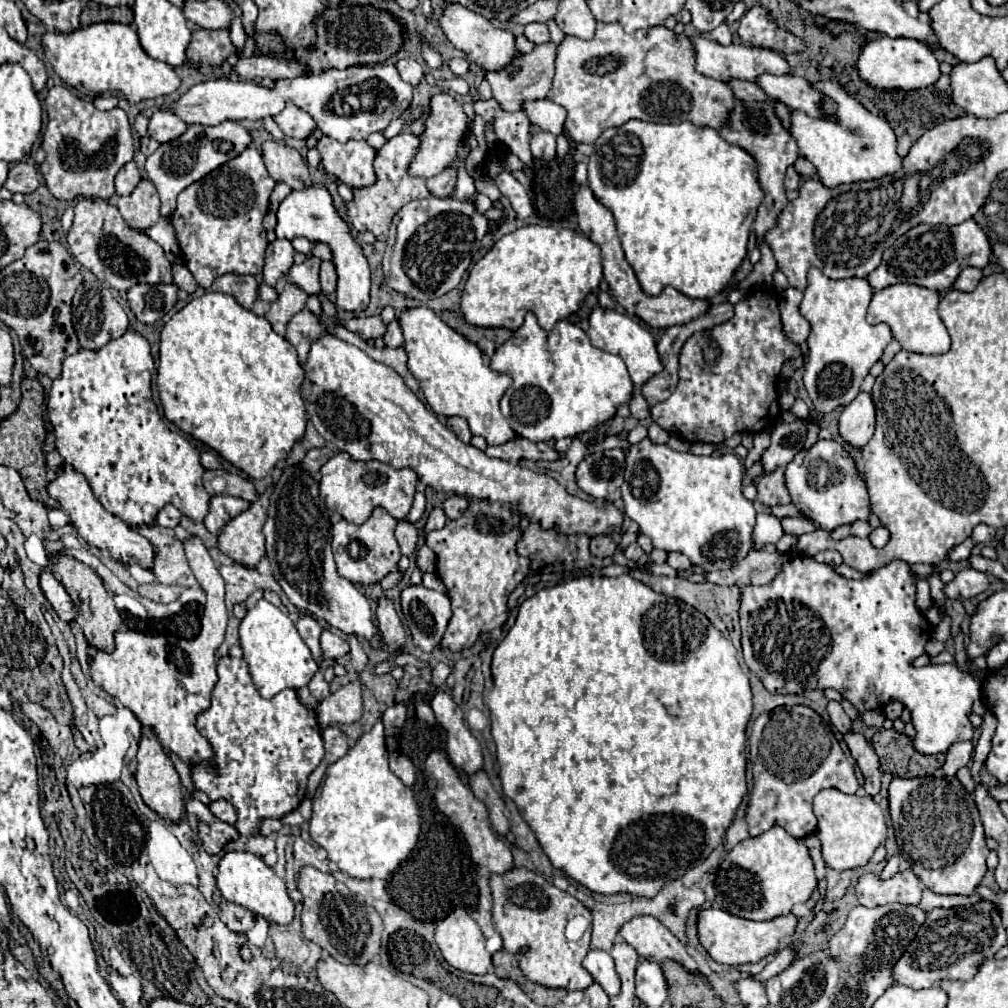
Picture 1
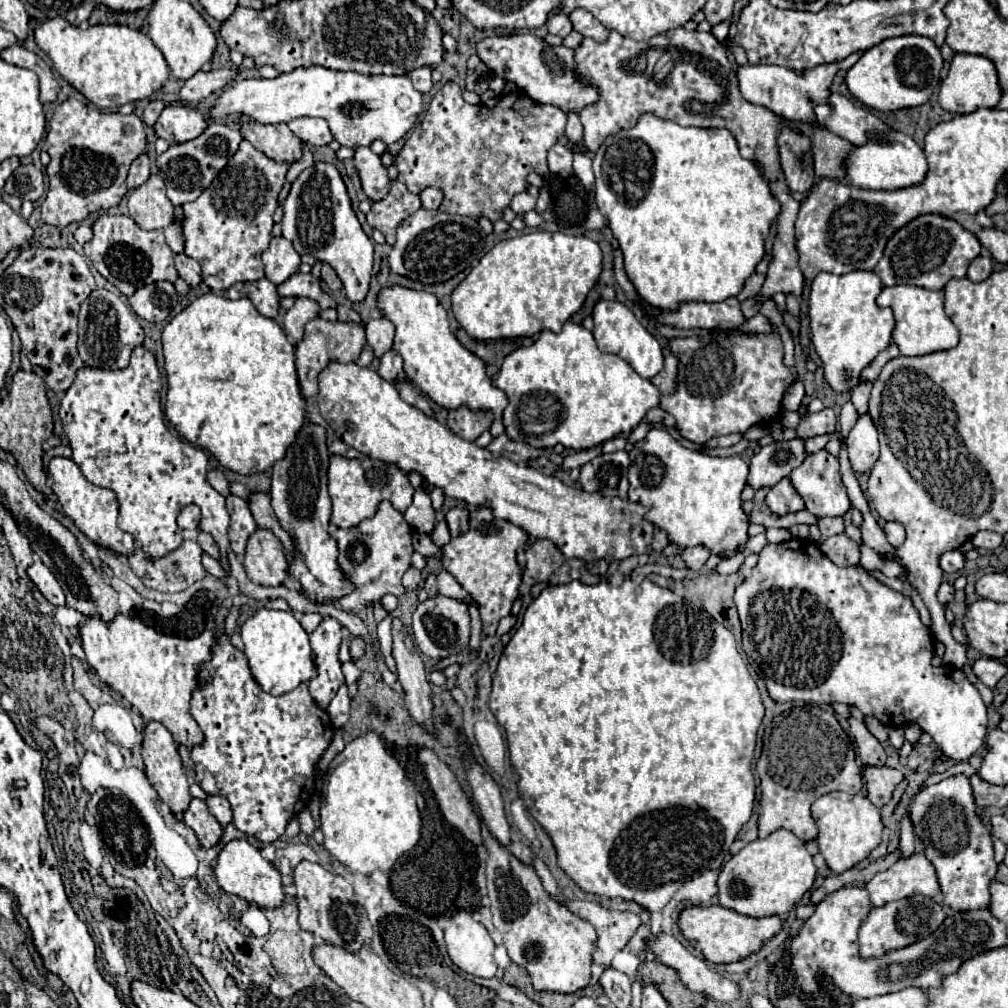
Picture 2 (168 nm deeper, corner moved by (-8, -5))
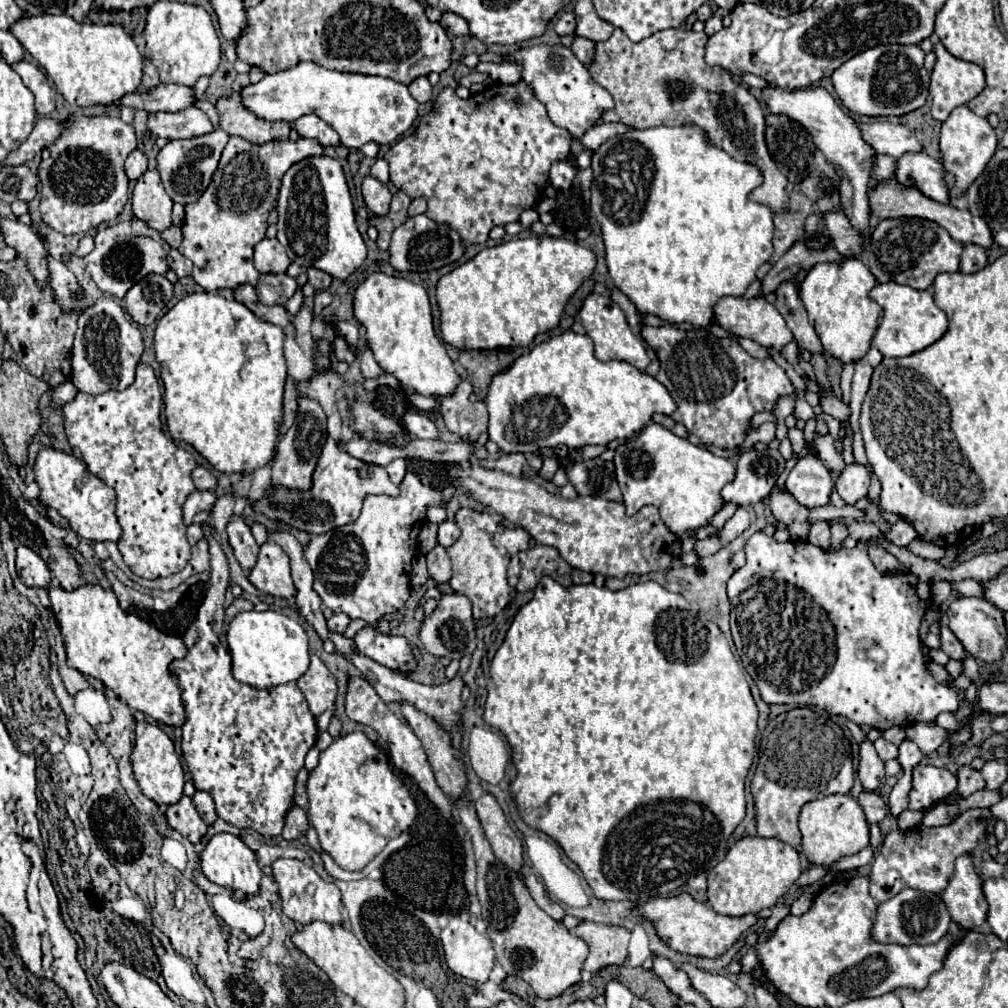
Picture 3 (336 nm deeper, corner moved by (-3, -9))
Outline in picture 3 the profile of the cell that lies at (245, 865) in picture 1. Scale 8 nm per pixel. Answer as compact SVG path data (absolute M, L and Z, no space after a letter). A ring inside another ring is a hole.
M217 834L209 840L205 850L201 852L201 870L213 884L219 884L223 888L241 890L247 896L259 894L259 882L263 878L263 872L257 864L255 852L245 846L245 842L239 836L233 834Z

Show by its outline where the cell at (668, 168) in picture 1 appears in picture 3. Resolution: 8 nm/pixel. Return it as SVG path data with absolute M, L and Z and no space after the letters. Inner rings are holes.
M681 124L681 126L655 126L647 130L629 130L625 134L617 134L609 138L595 154L591 162L593 170L593 184L591 184L591 210L595 218L601 224L603 230L603 242L607 250L607 266L609 274L615 282L615 286L637 306L641 314L655 314L659 318L665 318L669 322L691 322L695 326L705 326L713 322L711 308L715 302L723 296L743 296L747 286L755 280L755 272L761 264L765 264L771 258L773 246L773 212L765 204L753 202L749 194L763 182L763 174L759 168L751 162L739 162L731 158L723 148L713 146L707 132L701 128L695 128L695 124Z

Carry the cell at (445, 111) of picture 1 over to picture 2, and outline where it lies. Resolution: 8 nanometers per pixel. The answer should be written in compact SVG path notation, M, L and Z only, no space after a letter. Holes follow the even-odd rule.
M446 82L432 98L426 118L412 130L410 138L396 154L398 180L408 186L412 194L420 194L424 188L432 186L444 192L444 200L438 210L448 214L460 214L478 220L486 216L490 222L502 218L504 208L510 206L514 194L520 194L528 188L528 174L548 174L546 154L548 150L564 136L566 114L552 104L538 104L528 94L516 90L500 94L492 108L478 104L472 106L462 100L460 86L456 82Z

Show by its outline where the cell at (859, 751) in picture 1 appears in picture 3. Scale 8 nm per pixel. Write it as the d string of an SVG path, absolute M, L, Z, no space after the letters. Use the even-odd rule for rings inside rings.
M863 790L861 796L859 796L859 804L861 804L861 808L863 808L869 824L881 822L887 816L887 804L883 802L881 794L877 794L877 792Z

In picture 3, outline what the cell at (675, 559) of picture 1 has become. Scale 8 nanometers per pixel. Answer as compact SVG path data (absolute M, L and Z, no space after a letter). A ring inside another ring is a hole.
M707 538L707 540L697 540L695 542L695 554L699 558L705 558L705 556L711 556L715 554L717 550L721 550L721 544L717 538Z

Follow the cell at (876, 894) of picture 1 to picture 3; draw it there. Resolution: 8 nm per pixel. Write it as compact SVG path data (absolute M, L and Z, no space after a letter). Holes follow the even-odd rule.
M987 808L983 810L967 810L963 812L957 822L941 828L921 828L921 830L911 830L903 834L901 830L889 832L883 838L881 850L877 852L873 866L871 866L871 876L869 876L869 888L871 896L877 904L891 900L897 896L901 890L913 888L921 892L933 892L939 894L945 890L947 880L953 874L953 862L963 854L971 854L977 846L977 840L985 834L989 822L991 822L991 812Z

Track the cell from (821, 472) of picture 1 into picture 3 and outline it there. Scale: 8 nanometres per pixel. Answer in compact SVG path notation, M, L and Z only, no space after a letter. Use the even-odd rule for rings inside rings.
M815 456L799 458L797 466L791 470L785 488L793 498L805 508L827 506L833 492L833 478L829 468Z

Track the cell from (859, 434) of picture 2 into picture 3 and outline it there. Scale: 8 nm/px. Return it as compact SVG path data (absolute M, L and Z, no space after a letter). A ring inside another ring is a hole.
M859 462L847 464L845 470L835 480L835 488L847 504L855 504L859 498L865 498L869 484L871 484L869 470Z

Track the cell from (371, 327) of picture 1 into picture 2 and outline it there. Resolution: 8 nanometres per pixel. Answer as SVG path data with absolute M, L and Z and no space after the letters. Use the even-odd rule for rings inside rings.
M314 318L308 326L306 326L306 334L304 340L296 346L296 374L298 374L298 384L300 384L300 392L304 400L310 400L312 396L318 394L318 374L332 362L354 362L362 348L366 344L366 334L364 328L356 326L356 324L346 324L346 322L328 322L322 318Z

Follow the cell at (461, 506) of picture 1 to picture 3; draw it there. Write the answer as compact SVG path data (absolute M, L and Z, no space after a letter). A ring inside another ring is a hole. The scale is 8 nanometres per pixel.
M445 520L439 524L439 544L449 548L451 544L455 544L455 540L459 540L461 532L459 532L459 526L453 522L453 520Z

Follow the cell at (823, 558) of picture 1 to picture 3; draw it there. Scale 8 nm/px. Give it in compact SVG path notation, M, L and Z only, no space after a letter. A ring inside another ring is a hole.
M843 522L831 524L831 546L829 546L829 550L831 550L831 552L839 550L841 544L843 544L843 540L845 540L847 536L849 536L849 532L847 532L847 526L845 526Z

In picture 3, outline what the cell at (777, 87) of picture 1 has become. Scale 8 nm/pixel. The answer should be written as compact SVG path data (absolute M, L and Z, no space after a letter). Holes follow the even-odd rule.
M859 122L859 130L863 140L877 152L877 154L889 154L893 158L905 154L905 152L917 152L921 150L917 138L903 126L903 124L891 124L891 122Z

